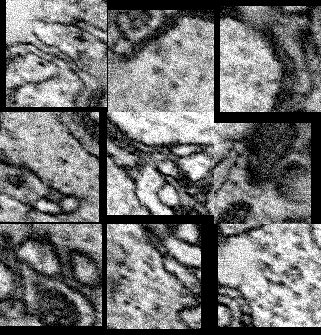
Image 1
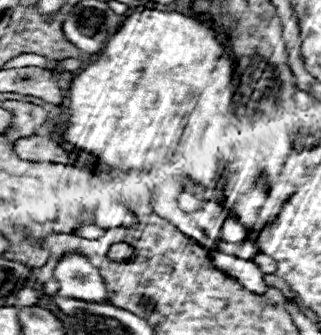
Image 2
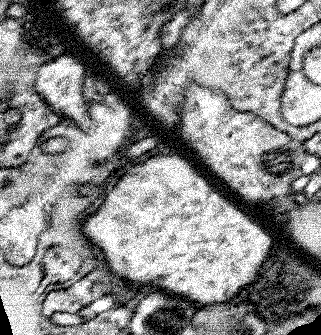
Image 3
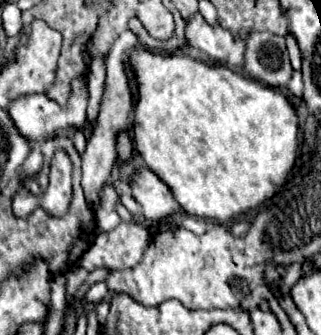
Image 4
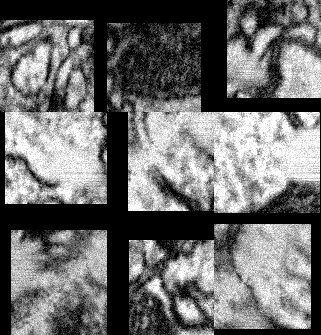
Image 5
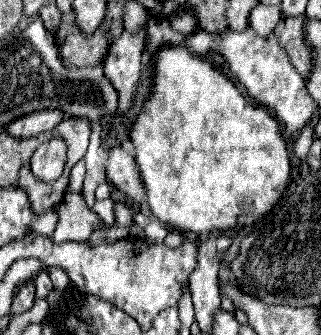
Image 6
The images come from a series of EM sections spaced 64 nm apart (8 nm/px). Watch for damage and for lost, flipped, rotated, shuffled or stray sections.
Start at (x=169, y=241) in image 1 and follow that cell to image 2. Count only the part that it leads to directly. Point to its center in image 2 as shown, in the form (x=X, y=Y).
(x=246, y=249)

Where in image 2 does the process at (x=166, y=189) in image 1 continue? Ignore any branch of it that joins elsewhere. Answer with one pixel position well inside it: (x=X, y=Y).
(x=189, y=202)

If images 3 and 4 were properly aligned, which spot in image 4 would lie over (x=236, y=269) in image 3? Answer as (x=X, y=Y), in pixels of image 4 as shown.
(x=288, y=135)

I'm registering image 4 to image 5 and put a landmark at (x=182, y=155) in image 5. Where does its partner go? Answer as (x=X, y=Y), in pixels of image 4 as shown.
(x=214, y=32)

